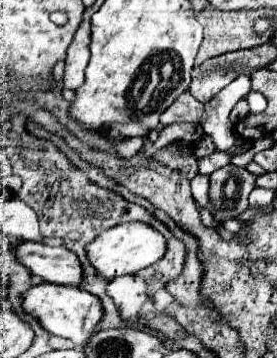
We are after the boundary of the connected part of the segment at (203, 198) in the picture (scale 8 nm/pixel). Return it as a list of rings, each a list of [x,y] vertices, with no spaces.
[[[197,174],[191,182],[191,192],[195,201],[211,212],[213,210],[213,205],[208,193],[209,179],[210,175],[203,176]]]

